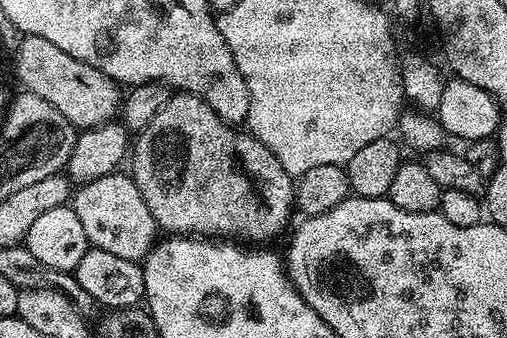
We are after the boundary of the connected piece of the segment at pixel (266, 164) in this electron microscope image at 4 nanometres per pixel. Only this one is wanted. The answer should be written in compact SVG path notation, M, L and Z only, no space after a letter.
M177 91L166 100L165 106L159 111L159 115L155 115L155 119L151 119L151 123L146 129L140 130L138 139L131 149L131 161L133 157L133 169L131 168L131 176L133 182L139 187L139 191L143 195L143 199L147 203L147 207L151 211L151 215L157 220L158 226L162 230L170 231L175 235L221 235L217 233L238 233L241 237L254 237L254 242L261 243L264 237L273 237L285 224L289 221L289 208L292 210L295 205L295 181L290 177L289 172L279 163L279 159L267 146L258 141L256 137L248 132L238 131L234 126L225 124L223 119L219 119L219 115L209 106L209 103L195 93L187 93Z

